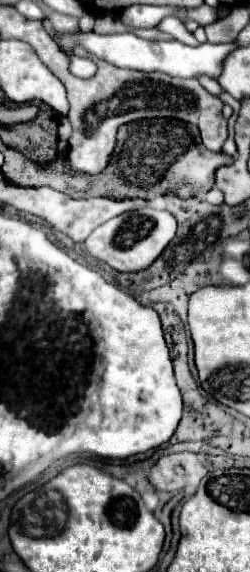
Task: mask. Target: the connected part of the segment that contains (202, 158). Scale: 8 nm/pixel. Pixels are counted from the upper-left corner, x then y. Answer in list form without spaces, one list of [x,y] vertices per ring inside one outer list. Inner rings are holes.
[[[179,119],[133,121],[119,127],[111,161],[105,171],[93,179],[93,189],[89,193],[93,197],[111,199],[153,199],[155,195],[177,195],[185,199],[199,191],[209,191],[215,183],[215,171],[229,163],[233,163],[233,157],[225,153],[211,153],[203,147],[195,125]],[[141,167],[147,169],[149,181],[141,179]]]

